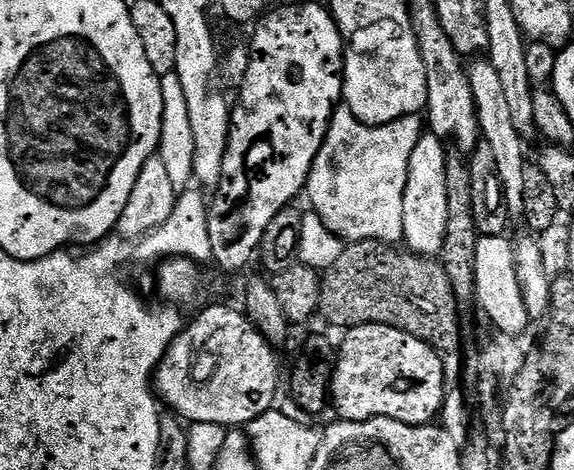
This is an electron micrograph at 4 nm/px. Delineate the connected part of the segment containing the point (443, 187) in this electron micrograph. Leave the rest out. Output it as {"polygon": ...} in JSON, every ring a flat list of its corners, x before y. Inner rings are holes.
{"polygon":[[422,134,411,150,407,184,403,190,403,244,408,251,426,258,441,255,448,224,446,145,432,134]]}

